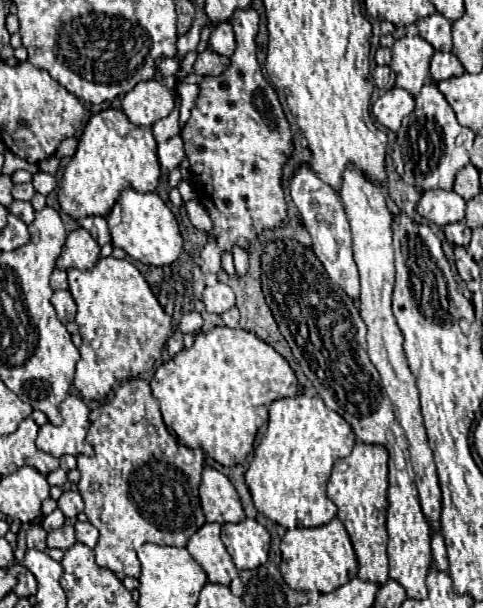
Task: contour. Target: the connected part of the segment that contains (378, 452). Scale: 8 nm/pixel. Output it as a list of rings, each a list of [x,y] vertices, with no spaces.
[[[356,443],[352,453],[338,459],[328,481],[328,499],[338,507],[338,519],[344,523],[356,559],[358,559],[358,579],[384,585],[388,577],[388,557],[386,557],[386,509],[388,509],[388,453],[382,445]]]

